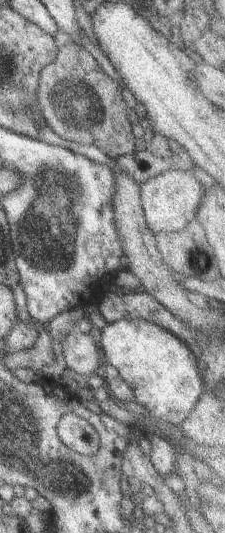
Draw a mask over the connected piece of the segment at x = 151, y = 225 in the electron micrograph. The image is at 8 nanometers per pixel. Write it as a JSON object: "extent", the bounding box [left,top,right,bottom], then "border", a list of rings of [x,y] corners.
{"extent":[139,165,203,233],"border":[[[191,165],[173,167],[146,180],[139,186],[139,204],[147,228],[153,233],[168,233],[182,229],[196,218],[196,209],[200,206],[203,188],[193,175]]]}

